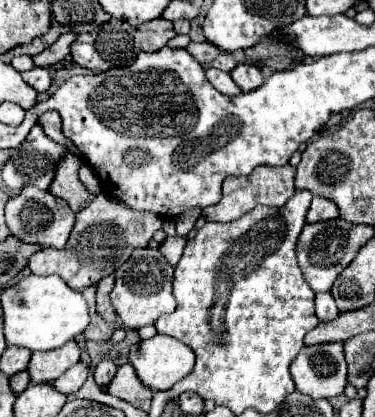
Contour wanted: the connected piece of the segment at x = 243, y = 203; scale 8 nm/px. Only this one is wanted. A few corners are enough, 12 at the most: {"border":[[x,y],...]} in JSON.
{"border":[[262,166],[230,176],[222,200],[202,210],[232,222],[258,204],[280,208],[294,195],[296,168]]}

